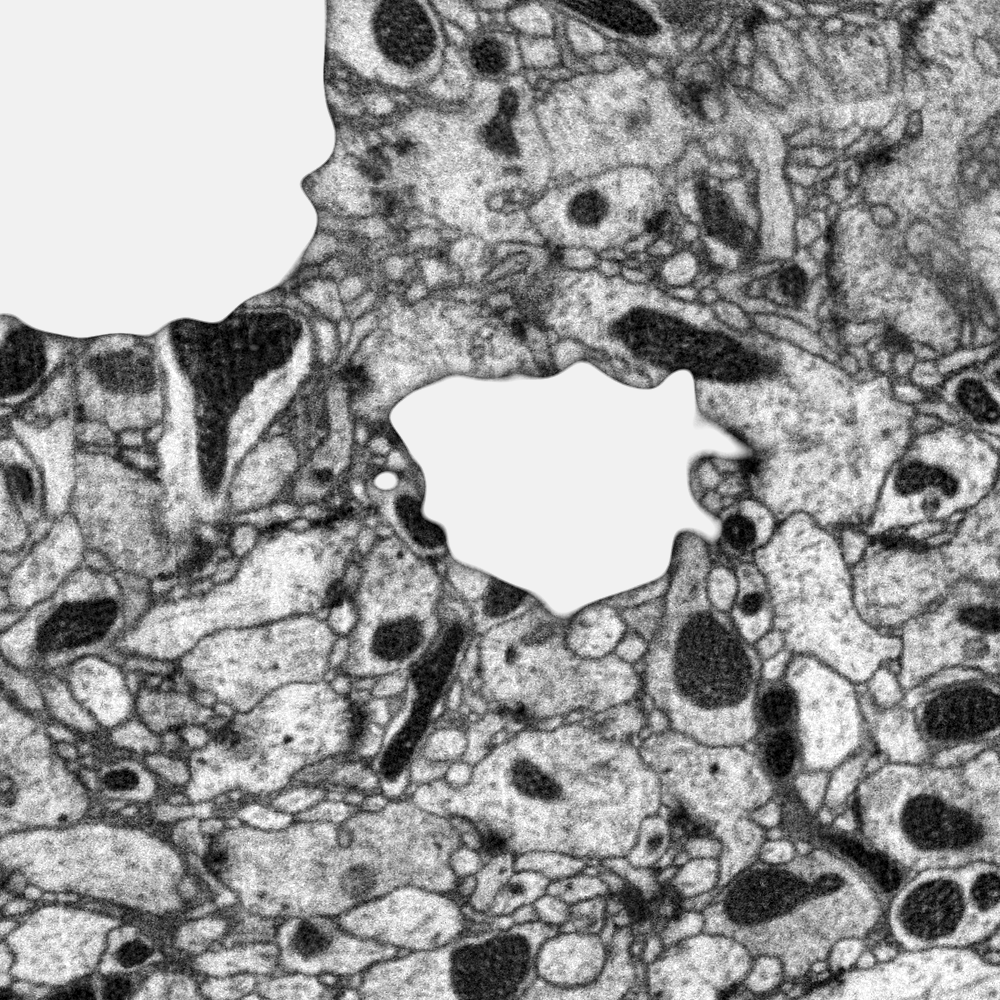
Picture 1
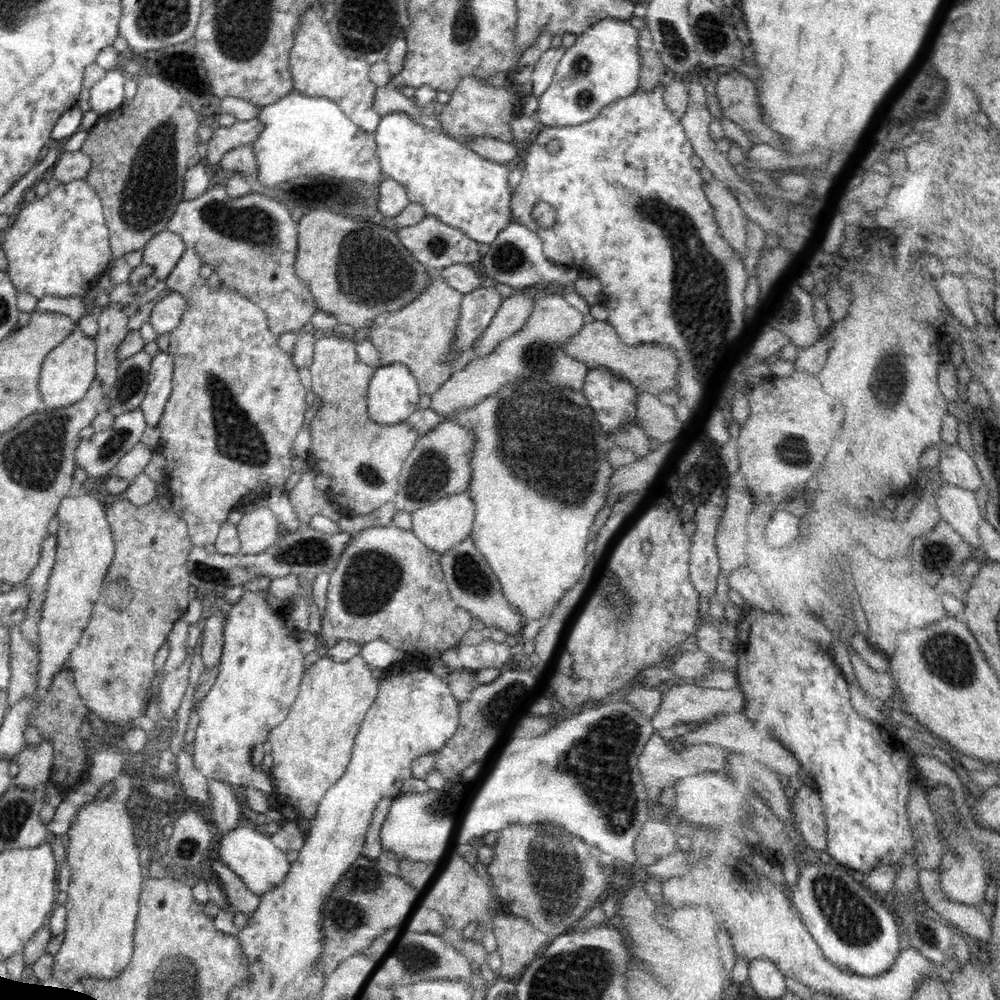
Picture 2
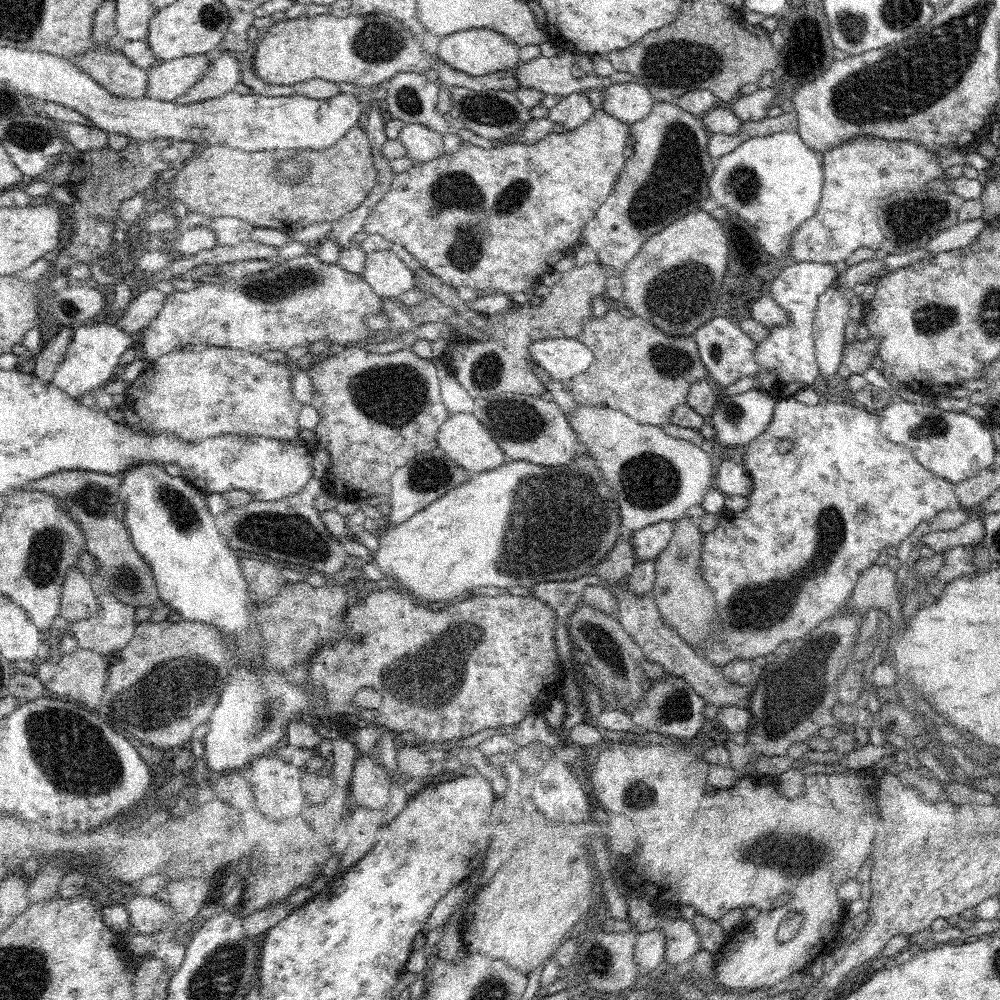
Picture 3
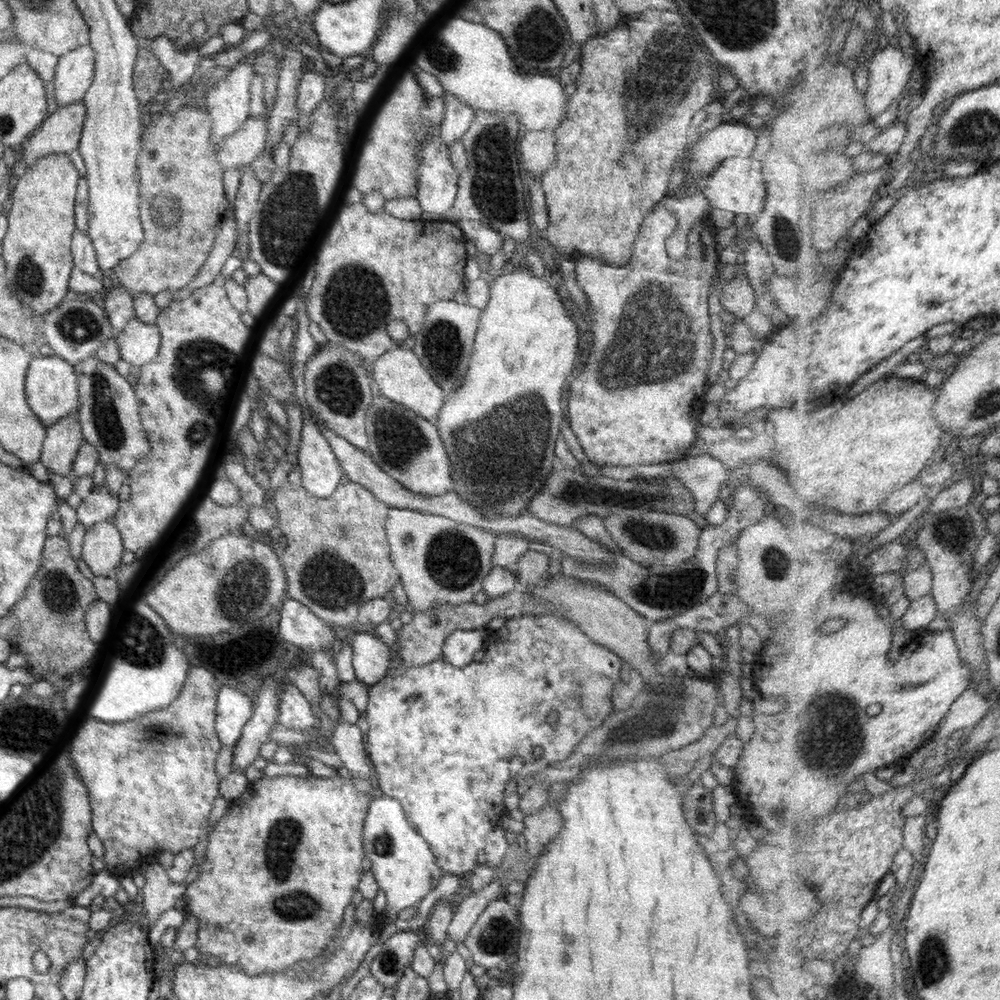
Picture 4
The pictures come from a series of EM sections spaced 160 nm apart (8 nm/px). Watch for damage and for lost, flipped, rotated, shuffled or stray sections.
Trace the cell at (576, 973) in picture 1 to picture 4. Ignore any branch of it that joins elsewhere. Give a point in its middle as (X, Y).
(51, 384)

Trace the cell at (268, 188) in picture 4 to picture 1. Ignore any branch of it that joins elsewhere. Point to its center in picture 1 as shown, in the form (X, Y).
(297, 726)

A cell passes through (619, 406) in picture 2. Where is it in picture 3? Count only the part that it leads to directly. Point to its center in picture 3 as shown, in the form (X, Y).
(648, 541)

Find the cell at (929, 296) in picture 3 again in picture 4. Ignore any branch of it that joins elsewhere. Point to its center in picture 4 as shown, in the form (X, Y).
(279, 868)

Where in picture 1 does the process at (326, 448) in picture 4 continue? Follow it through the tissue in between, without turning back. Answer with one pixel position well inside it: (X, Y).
(596, 633)

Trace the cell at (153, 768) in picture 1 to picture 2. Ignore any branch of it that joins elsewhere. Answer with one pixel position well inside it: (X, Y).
(193, 784)

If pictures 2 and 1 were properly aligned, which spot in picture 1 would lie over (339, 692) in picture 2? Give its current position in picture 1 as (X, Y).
(293, 648)

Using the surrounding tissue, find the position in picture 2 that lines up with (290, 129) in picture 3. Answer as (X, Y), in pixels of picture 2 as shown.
(87, 583)

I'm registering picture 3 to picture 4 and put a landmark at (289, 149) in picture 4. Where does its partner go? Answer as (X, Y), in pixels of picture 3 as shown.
(225, 293)

